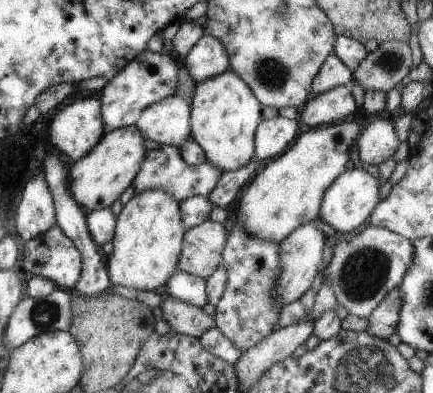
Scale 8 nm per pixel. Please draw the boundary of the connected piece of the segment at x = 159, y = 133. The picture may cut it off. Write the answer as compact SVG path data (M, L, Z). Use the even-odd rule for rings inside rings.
M179 93L149 104L135 122L143 138L180 147L192 138L191 103Z

